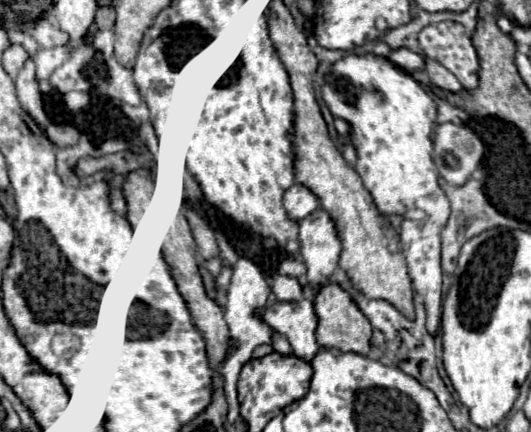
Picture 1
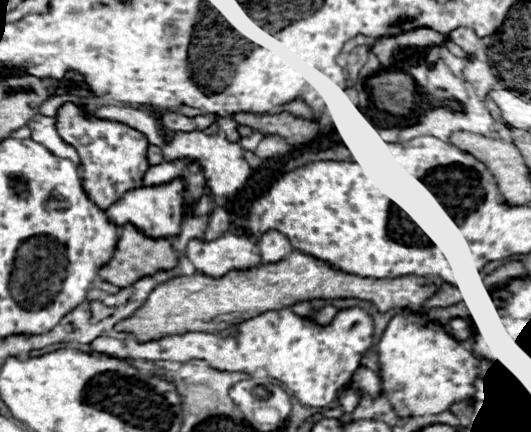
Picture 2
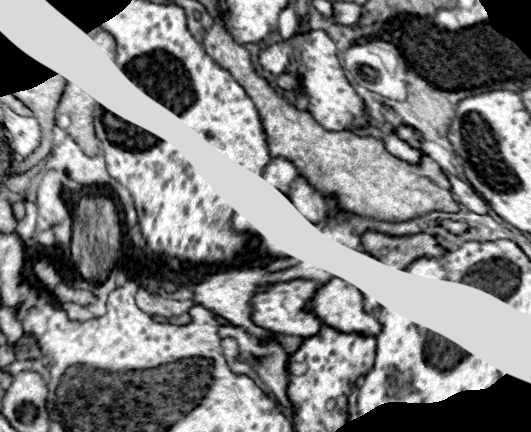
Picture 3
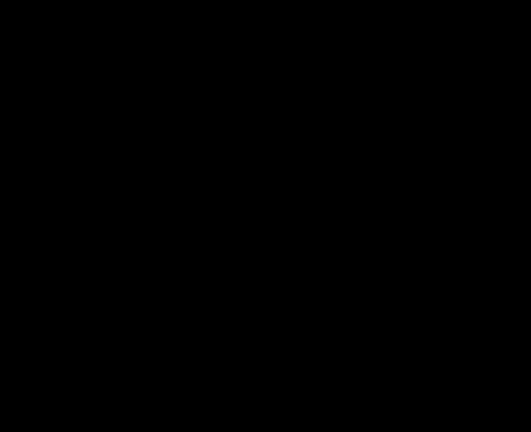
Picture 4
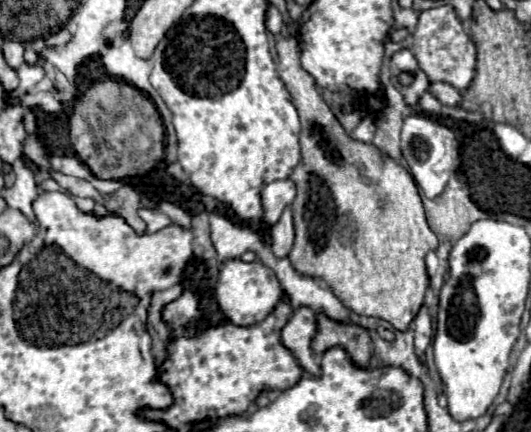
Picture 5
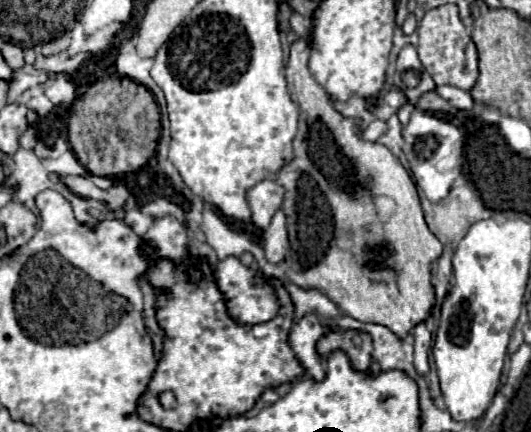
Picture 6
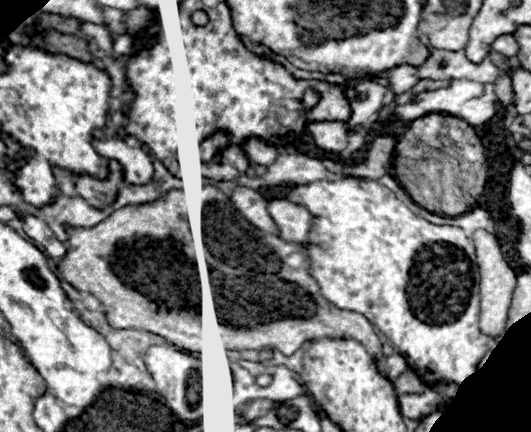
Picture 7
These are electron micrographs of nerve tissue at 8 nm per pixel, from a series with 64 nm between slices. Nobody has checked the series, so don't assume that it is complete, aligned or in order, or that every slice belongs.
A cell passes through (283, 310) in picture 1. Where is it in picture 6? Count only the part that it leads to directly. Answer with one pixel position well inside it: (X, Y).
(304, 338)

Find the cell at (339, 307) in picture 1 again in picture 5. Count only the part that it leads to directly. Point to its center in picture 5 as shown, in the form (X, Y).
(357, 343)

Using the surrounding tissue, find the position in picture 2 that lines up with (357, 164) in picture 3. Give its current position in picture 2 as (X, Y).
(219, 305)

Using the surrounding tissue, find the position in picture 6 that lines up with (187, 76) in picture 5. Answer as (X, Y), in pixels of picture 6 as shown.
(188, 74)

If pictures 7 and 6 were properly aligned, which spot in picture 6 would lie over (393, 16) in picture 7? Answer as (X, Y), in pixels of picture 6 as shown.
(42, 266)

